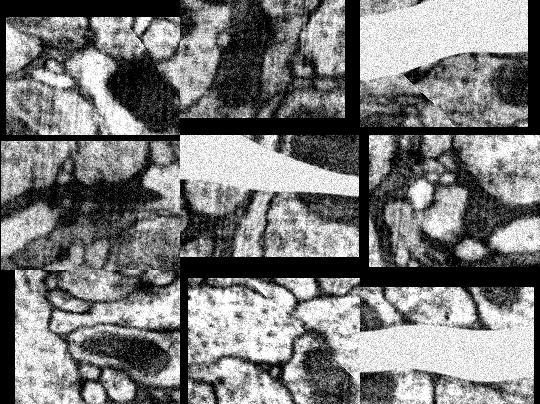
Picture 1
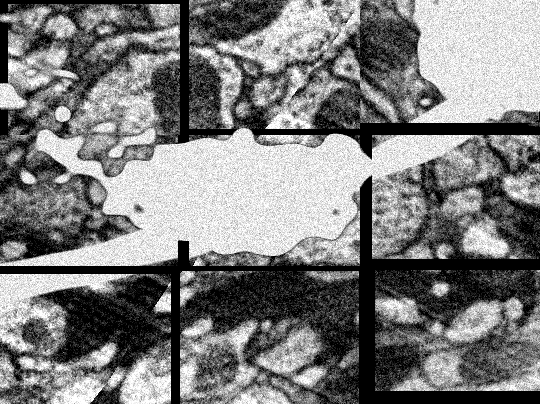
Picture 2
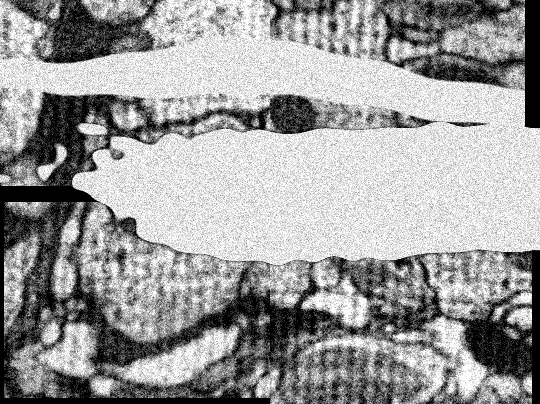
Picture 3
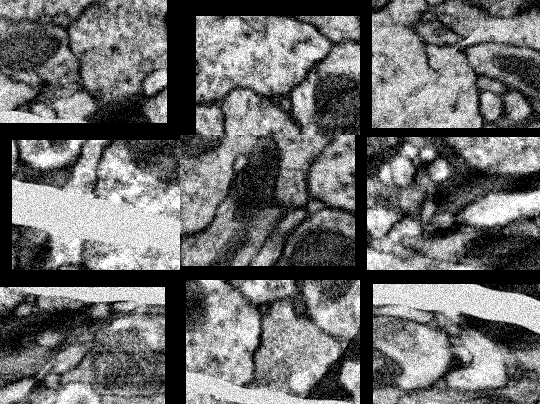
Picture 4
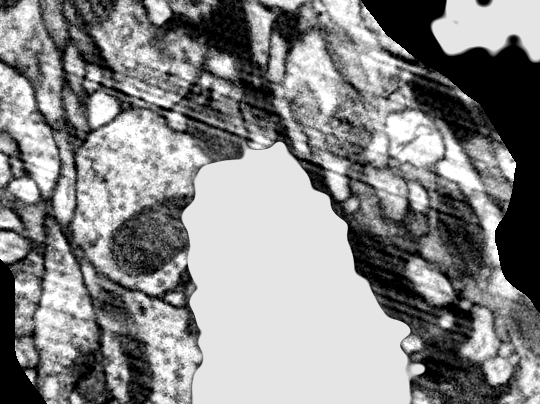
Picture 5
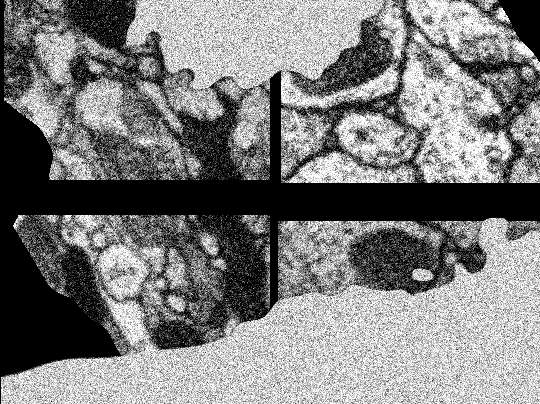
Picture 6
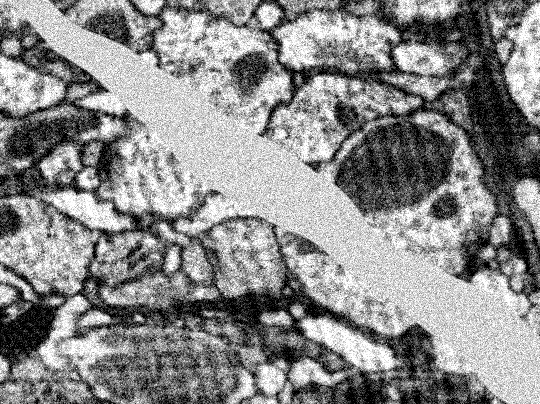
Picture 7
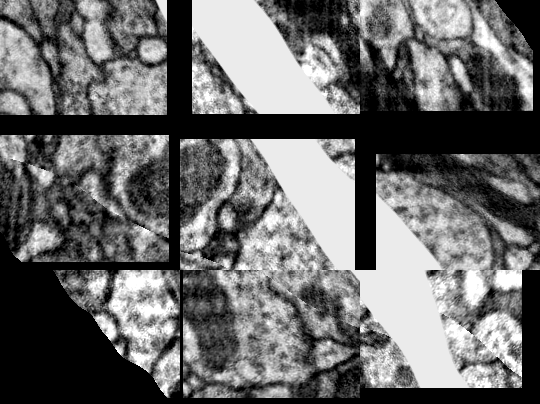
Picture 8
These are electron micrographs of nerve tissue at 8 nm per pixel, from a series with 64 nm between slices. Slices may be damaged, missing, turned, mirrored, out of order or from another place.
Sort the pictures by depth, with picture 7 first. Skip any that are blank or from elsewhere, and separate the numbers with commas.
7, 3, 1, 4, 6, 5, 2, 8

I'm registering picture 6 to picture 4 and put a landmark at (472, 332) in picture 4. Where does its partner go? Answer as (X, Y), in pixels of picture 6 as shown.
(96, 41)

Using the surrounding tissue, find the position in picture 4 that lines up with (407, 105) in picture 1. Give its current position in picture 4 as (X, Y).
(60, 24)

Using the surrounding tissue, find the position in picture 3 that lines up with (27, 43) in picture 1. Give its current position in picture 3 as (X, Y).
(367, 306)

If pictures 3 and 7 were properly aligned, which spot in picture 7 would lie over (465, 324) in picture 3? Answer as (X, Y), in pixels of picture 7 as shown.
(62, 303)

